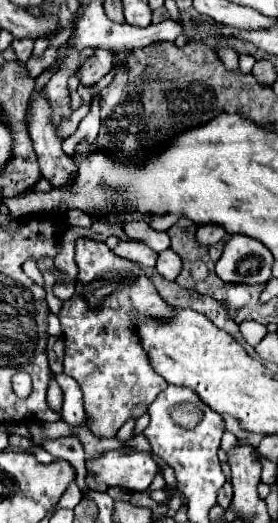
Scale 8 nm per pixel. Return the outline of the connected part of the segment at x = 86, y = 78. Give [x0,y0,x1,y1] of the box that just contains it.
[76,49,114,85]

